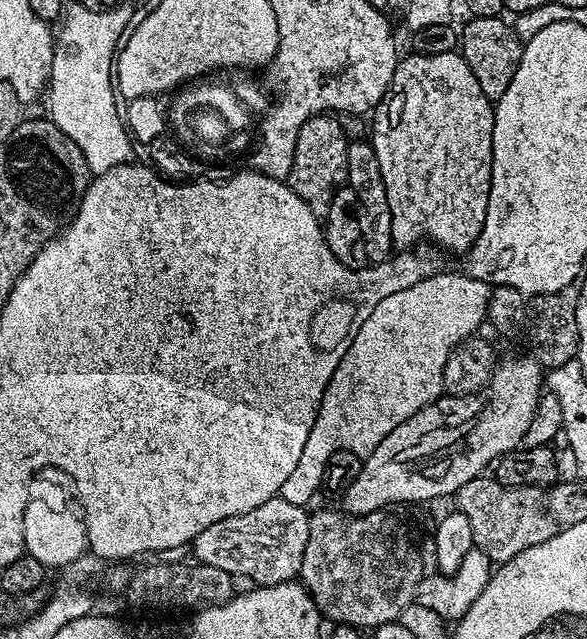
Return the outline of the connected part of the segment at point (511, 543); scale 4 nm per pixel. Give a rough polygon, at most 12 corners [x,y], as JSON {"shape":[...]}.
{"shape":[[496,478],[460,487],[471,521],[490,564],[539,545],[559,527],[542,488]]}

